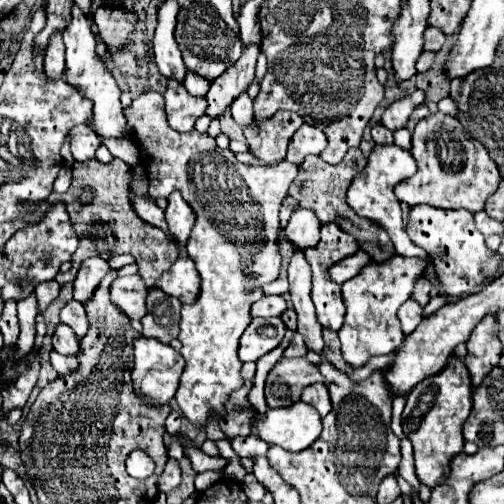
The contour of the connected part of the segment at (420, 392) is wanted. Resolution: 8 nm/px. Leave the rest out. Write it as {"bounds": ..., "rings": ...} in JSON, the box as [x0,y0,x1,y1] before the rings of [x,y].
{"bounds":[402,356,472,488],"rings":[[[456,356],[448,360],[448,366],[440,374],[436,374],[436,378],[420,382],[420,386],[416,386],[416,390],[412,390],[412,394],[406,398],[406,406],[402,412],[402,430],[414,446],[416,476],[428,488],[434,488],[446,480],[450,460],[462,452],[464,448],[462,424],[466,422],[470,408],[472,408],[472,384],[468,382],[468,370],[464,362]]]}

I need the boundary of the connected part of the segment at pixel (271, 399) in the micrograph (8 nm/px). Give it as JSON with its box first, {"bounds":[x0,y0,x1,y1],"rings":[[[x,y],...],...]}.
{"bounds":[266,358,324,408],"rings":[[[280,358],[266,380],[266,402],[270,408],[292,406],[306,386],[324,382],[318,366],[306,358]]]}

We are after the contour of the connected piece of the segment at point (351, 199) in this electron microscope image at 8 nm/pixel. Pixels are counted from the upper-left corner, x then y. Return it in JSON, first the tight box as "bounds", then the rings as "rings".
{"bounds":[348,146,424,256],"rings":[[[376,146],[368,158],[366,168],[352,180],[348,188],[348,206],[360,216],[370,222],[376,222],[380,228],[384,228],[400,256],[424,256],[424,250],[416,246],[408,234],[404,232],[404,222],[402,222],[402,210],[400,202],[394,196],[394,186],[408,180],[416,172],[416,162],[410,152],[398,148],[398,146]]]}

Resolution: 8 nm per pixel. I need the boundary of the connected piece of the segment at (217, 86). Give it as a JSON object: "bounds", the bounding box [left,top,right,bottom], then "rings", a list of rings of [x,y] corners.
{"bounds":[206,44,260,118],"rings":[[[256,44],[244,48],[242,58],[234,66],[230,66],[220,78],[216,78],[216,82],[212,82],[210,92],[206,96],[208,100],[206,114],[210,118],[222,116],[230,108],[230,104],[250,88],[256,74],[258,54],[260,48]]]}

